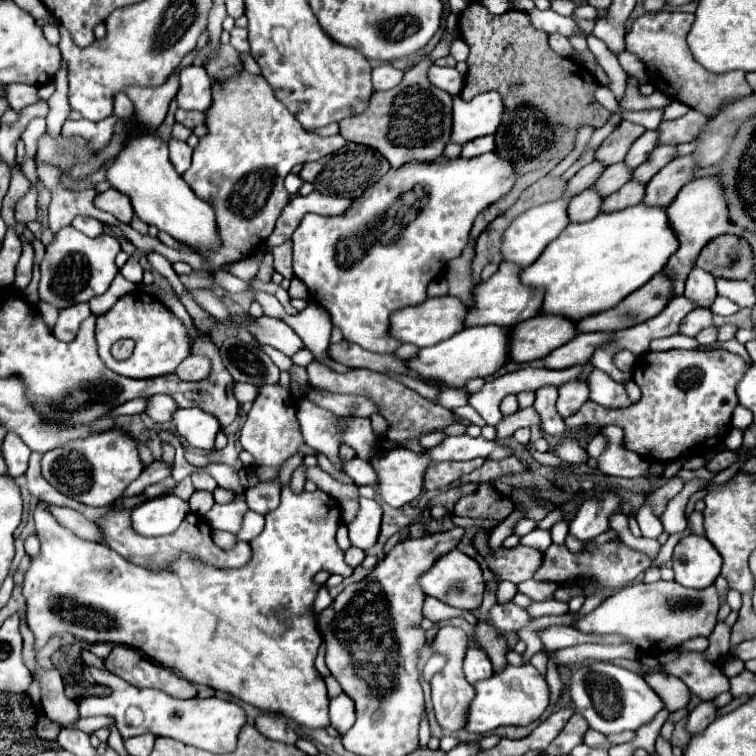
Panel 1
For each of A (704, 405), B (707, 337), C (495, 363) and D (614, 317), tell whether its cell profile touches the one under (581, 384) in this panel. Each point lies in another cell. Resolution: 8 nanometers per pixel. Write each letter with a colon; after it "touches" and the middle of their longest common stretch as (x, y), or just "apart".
A: touches (577, 409)
B: apart
C: apart
D: apart

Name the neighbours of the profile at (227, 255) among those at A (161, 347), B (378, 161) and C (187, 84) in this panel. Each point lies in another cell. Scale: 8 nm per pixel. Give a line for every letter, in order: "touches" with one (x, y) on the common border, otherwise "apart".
A: apart
B: touches (326, 154)
C: touches (211, 96)

